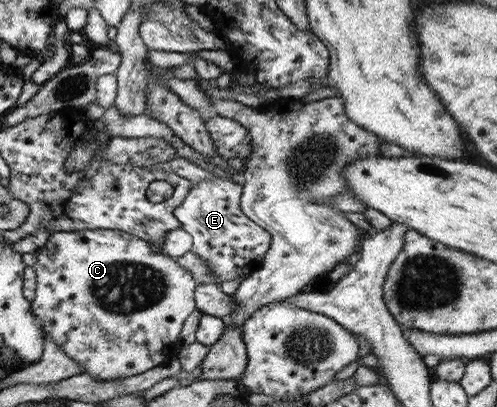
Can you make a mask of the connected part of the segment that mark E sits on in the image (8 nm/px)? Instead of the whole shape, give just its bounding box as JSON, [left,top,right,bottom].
[173,179,271,286]

